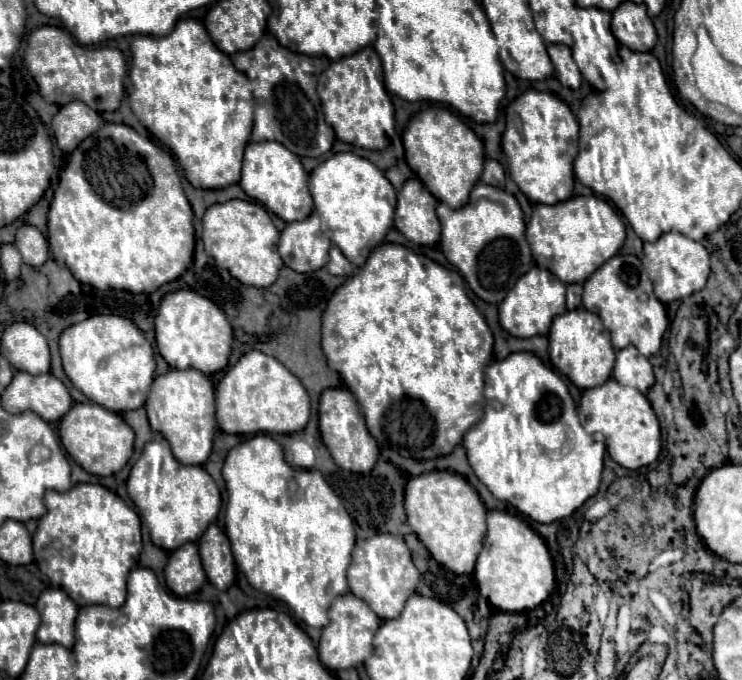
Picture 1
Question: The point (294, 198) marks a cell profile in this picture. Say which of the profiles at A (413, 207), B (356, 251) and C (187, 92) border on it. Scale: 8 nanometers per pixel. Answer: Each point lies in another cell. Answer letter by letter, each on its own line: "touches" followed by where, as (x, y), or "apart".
A: apart
B: touches (309, 191)
C: touches (242, 161)

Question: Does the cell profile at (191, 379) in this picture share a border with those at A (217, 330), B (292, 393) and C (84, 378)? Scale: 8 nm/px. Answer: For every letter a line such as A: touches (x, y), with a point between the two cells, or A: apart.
A: touches (193, 368)
B: touches (215, 408)
C: touches (149, 390)

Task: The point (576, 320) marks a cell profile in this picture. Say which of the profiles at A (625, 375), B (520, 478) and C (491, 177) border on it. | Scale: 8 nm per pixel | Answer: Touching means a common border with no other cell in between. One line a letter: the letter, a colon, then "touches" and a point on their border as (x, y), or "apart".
A: touches (614, 363)
B: touches (558, 373)
C: apart

